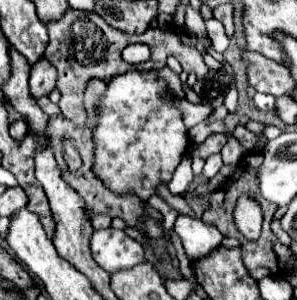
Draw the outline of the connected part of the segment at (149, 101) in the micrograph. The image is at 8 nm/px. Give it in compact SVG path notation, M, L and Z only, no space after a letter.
M127 70L107 82L105 94L95 102L97 126L93 128L93 174L119 194L137 194L147 202L159 184L169 184L175 168L191 150L183 114L175 106L177 94L157 76L157 70Z

